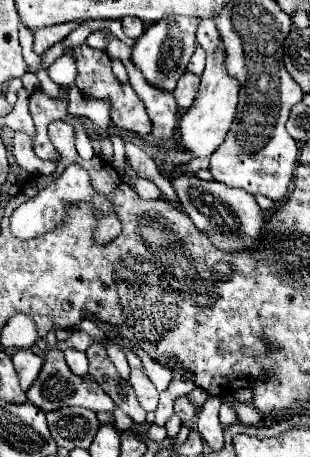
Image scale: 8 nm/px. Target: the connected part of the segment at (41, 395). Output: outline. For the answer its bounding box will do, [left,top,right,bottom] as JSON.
[26,331,116,412]

